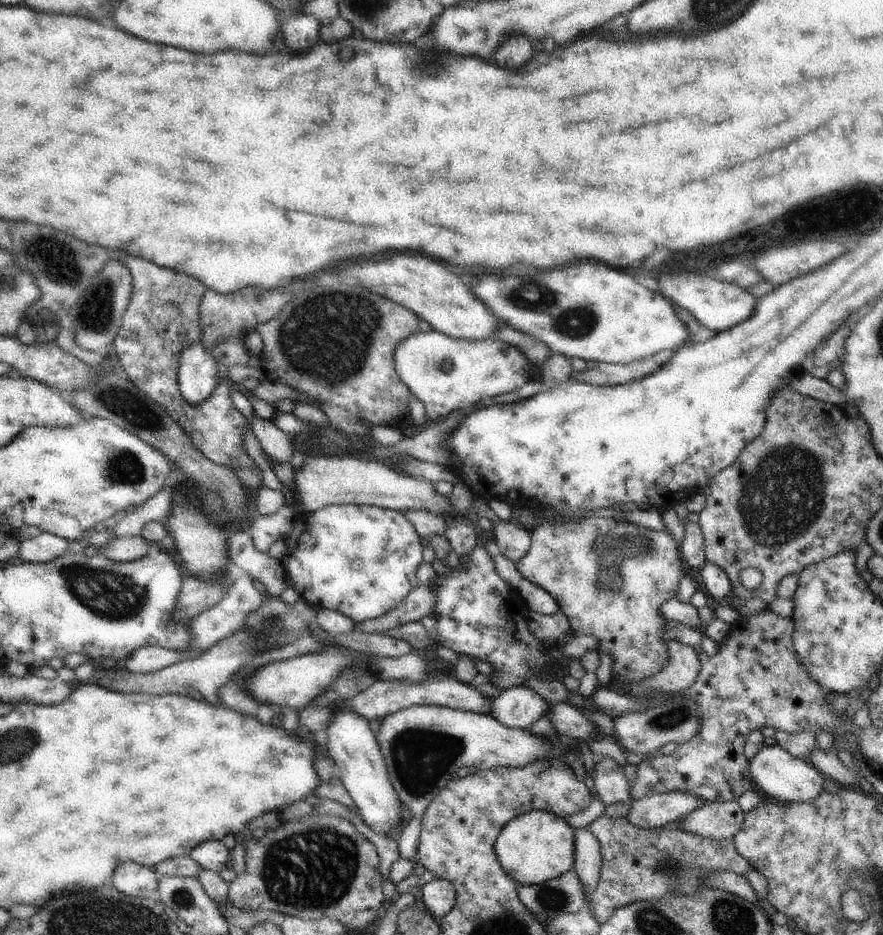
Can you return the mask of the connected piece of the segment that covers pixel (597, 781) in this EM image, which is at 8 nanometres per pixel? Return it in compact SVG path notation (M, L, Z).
M603 757L594 766L594 780L591 782L595 796L604 802L605 806L628 803L630 799L630 782L625 770L613 758Z

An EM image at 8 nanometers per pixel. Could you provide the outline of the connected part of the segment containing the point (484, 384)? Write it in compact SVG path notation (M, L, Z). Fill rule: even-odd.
M420 330L404 338L395 350L394 368L411 394L425 406L429 423L446 419L454 410L473 408L484 399L508 394L528 381L531 362L511 344L494 339L466 340L442 334L437 330Z

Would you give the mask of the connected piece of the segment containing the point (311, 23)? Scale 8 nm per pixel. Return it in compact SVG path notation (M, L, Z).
M300 12L298 16L286 20L286 24L284 24L286 44L294 52L302 52L302 50L310 48L310 44L316 44L318 34L320 34L320 22L318 22L318 18L314 18L308 12Z

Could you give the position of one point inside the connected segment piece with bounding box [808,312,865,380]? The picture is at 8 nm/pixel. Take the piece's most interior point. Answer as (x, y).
(829, 357)

